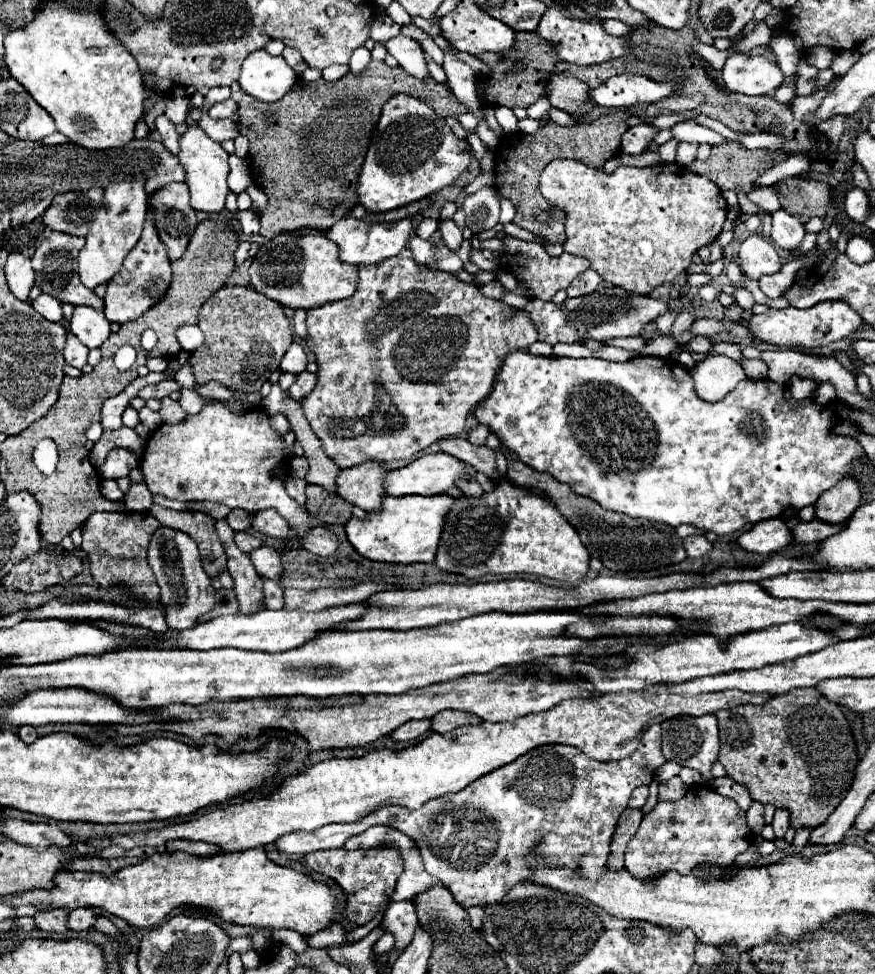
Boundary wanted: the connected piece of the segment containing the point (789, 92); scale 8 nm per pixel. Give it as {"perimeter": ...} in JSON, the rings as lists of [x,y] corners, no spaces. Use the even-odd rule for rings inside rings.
{"perimeter":[[[782,85],[778,91],[774,91],[772,99],[782,103],[782,105],[790,105],[792,99],[796,97],[796,91],[794,91],[794,85]]]}

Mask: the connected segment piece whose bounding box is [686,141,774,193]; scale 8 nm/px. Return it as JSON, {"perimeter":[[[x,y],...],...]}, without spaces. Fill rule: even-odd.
{"perimeter":[[[722,143],[722,145],[714,145],[712,147],[712,153],[706,161],[692,161],[686,169],[696,173],[696,175],[702,175],[702,177],[708,177],[712,183],[718,185],[718,189],[722,191],[742,191],[742,193],[750,193],[754,191],[754,181],[758,179],[758,175],[762,175],[766,169],[770,169],[774,165],[774,159],[772,159],[772,151],[768,149],[746,149],[742,147],[740,143]]]}

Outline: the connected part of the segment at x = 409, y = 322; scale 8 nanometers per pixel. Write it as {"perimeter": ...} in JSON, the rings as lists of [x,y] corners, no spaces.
{"perimeter":[[[408,247],[402,249],[402,253],[398,253],[398,257],[390,257],[390,261],[382,261],[380,265],[362,265],[360,267],[360,289],[356,289],[356,293],[352,297],[348,297],[348,299],[308,309],[306,325],[308,325],[306,343],[312,349],[312,353],[316,355],[316,363],[318,363],[318,383],[316,383],[316,389],[306,399],[302,399],[300,403],[302,403],[304,415],[310,421],[314,433],[324,443],[322,445],[324,451],[328,453],[328,457],[332,457],[342,467],[342,471],[338,473],[338,479],[336,479],[338,495],[344,497],[346,501],[362,507],[368,513],[370,511],[382,511],[382,501],[386,499],[384,477],[390,473],[390,469],[386,469],[378,461],[390,463],[390,461],[396,461],[396,459],[408,459],[408,457],[412,457],[412,455],[416,455],[416,453],[420,453],[424,449],[428,449],[440,437],[460,435],[464,425],[466,425],[468,413],[474,411],[476,405],[482,403],[488,397],[488,393],[490,393],[490,389],[494,385],[494,379],[496,379],[506,355],[514,353],[514,351],[524,351],[534,341],[538,341],[538,329],[536,329],[534,321],[530,319],[528,311],[514,309],[510,305],[506,305],[504,301],[490,299],[490,297],[482,295],[480,287],[468,285],[468,283],[464,285],[454,273],[446,273],[446,271],[438,271],[438,269],[430,269],[426,265],[420,265],[414,259],[414,255],[412,255],[412,251]]]}

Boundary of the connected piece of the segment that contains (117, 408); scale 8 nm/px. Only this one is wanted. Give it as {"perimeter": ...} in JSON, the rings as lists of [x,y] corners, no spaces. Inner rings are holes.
{"perimeter":[[[162,371],[162,373],[148,373],[146,377],[134,379],[120,395],[106,399],[104,405],[102,405],[102,419],[100,419],[102,427],[104,429],[120,429],[122,427],[122,413],[130,405],[130,401],[138,395],[138,391],[144,385],[148,385],[148,383],[160,383],[160,381],[168,379],[168,377],[170,375],[166,375],[166,371]]]}

